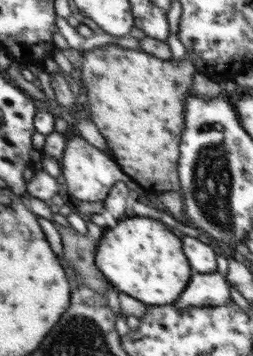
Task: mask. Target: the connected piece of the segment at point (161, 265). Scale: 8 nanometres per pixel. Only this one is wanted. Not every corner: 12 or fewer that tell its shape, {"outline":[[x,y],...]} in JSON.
{"outline":[[123,218],[96,266],[143,305],[179,301],[181,242],[161,222]]}

